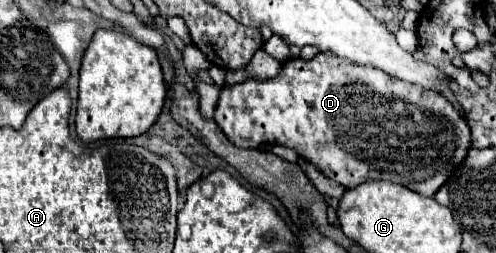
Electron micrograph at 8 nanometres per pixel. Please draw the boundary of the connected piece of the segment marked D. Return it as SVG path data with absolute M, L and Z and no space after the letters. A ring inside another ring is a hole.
M318 53L314 59L304 61L300 57L290 57L288 61L282 63L280 73L272 79L260 81L260 79L246 79L234 87L222 87L220 99L218 99L218 107L216 107L216 115L214 115L218 127L226 133L226 137L236 145L236 147L248 147L248 149L256 149L260 145L284 145L284 147L292 147L298 151L300 157L304 157L306 161L314 163L326 177L330 177L332 181L344 185L346 189L356 187L360 183L366 181L394 181L398 185L404 185L420 195L426 197L434 197L434 193L444 185L444 181L452 175L452 171L464 161L466 151L470 147L470 129L466 127L466 121L462 119L462 115L452 107L452 103L442 97L440 93L434 93L430 89L422 89L422 87L412 87L412 83L400 81L400 79L390 79L390 75L378 71L378 67L358 67L352 63L344 63L344 59L334 59L334 55L328 53Z

